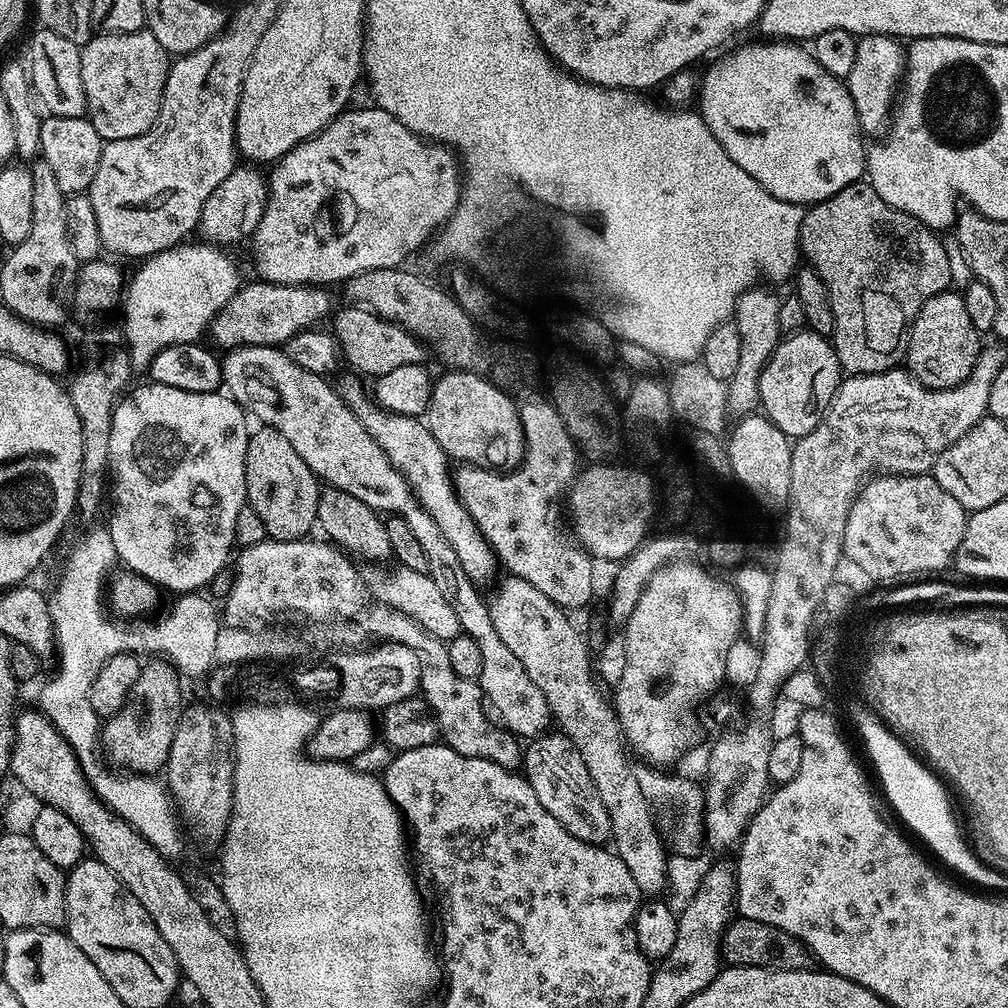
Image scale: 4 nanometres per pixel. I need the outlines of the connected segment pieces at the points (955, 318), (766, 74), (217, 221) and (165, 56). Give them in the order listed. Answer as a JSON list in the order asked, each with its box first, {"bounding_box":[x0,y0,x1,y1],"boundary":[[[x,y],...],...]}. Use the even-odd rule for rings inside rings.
[{"bounding_box":[906,291,982,388],"boundary":[[[959,291],[940,292],[924,304],[924,309],[912,321],[912,327],[906,337],[906,368],[921,384],[927,388],[953,388],[958,386],[974,370],[976,359],[982,347],[981,333],[977,332],[970,314],[966,311],[966,302]]]},{"bounding_box":[698,40,866,206],"boundary":[[[787,40],[760,43],[764,44],[748,44],[741,52],[726,57],[709,74],[708,81],[705,84],[703,81],[702,91],[698,96],[698,105],[700,104],[698,115],[706,122],[710,134],[714,134],[714,138],[718,138],[718,142],[722,142],[722,150],[726,150],[726,154],[730,154],[730,158],[734,158],[734,162],[738,162],[741,172],[744,172],[749,180],[753,180],[756,187],[763,191],[766,196],[782,198],[782,202],[790,202],[791,204],[803,204],[805,206],[820,204],[826,198],[838,194],[838,190],[857,183],[866,172],[866,143],[864,144],[866,136],[858,122],[854,102],[848,93],[848,85],[841,77],[822,70],[822,66],[816,61],[816,57],[812,55],[811,51],[799,43]]]},{"bounding_box":[198,166,268,246],"boundary":[[[237,166],[225,180],[206,198],[206,206],[200,215],[198,232],[207,243],[229,246],[239,240],[247,241],[256,233],[258,222],[268,206],[268,176],[256,166]]]},{"bounding_box":[80,30,170,142],"boundary":[[[147,30],[130,34],[96,34],[87,40],[80,50],[82,62],[82,90],[86,94],[86,116],[92,121],[94,130],[106,142],[125,140],[149,132],[156,124],[162,106],[162,98],[166,90],[166,78],[170,67],[170,54]]]}]

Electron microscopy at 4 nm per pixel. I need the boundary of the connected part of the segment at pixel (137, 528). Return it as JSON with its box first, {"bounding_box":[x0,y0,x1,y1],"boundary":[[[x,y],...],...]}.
{"bounding_box":[106,382,250,594],"boundary":[[[155,382],[147,383],[148,384],[138,385],[136,389],[133,387],[131,391],[117,403],[116,409],[112,411],[108,470],[111,483],[113,480],[116,485],[114,485],[113,488],[111,485],[110,488],[110,500],[112,496],[112,517],[106,521],[106,527],[110,538],[114,542],[117,561],[119,561],[127,571],[146,578],[165,593],[196,594],[201,590],[207,589],[209,585],[211,585],[213,578],[215,578],[219,572],[225,571],[226,565],[224,565],[224,563],[227,562],[228,555],[230,555],[230,560],[234,552],[234,545],[236,544],[234,522],[238,522],[238,510],[242,510],[246,507],[247,501],[246,452],[248,437],[250,435],[250,427],[248,428],[249,417],[246,415],[245,409],[241,408],[231,396],[225,394],[223,391],[191,392],[190,390],[178,390],[174,386],[162,386]]]}

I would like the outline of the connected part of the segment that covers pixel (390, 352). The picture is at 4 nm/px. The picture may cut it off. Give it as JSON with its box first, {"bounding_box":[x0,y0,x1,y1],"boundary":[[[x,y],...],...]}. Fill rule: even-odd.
{"bounding_box":[331,306,426,378],"boundary":[[[344,306],[340,313],[337,311],[331,317],[331,331],[337,342],[346,364],[349,364],[353,373],[361,377],[375,378],[382,374],[390,374],[390,370],[398,370],[398,366],[410,366],[411,364],[424,364],[424,352],[426,348],[414,334],[410,334],[400,324],[390,322],[378,314],[374,314],[369,308]]]}

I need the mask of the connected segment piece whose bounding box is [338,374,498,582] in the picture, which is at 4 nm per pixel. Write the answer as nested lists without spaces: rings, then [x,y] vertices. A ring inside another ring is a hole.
[[[356,374],[347,375],[338,383],[340,397],[346,402],[346,406],[350,406],[358,422],[366,426],[366,434],[370,434],[370,438],[374,438],[374,442],[382,446],[386,458],[390,458],[390,462],[404,475],[416,501],[438,524],[438,530],[442,530],[446,542],[450,542],[450,547],[458,556],[459,565],[466,572],[467,578],[473,582],[490,579],[496,568],[498,569],[495,552],[456,496],[454,476],[450,468],[448,472],[450,457],[442,450],[442,446],[438,446],[438,442],[434,442],[434,434],[430,434],[428,427],[415,416],[394,414],[376,407],[373,397],[364,393],[364,388],[360,385],[361,377]]]

